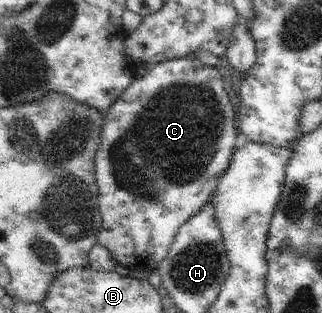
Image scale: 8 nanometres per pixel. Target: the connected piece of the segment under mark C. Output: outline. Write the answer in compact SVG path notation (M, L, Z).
M192 58L173 59L157 63L155 67L148 69L147 75L133 79L129 88L125 89L125 92L109 107L107 115L105 115L101 135L99 135L99 149L97 149L94 162L97 177L96 185L99 191L98 205L102 217L101 229L97 233L96 243L103 245L111 253L115 262L127 267L130 271L158 270L158 266L169 252L181 225L184 225L185 221L196 215L206 205L209 195L213 193L213 189L219 183L218 179L221 179L229 168L229 161L231 161L231 155L236 149L235 142L239 132L235 128L235 109L224 88L222 70L215 66L204 65L201 61Z

